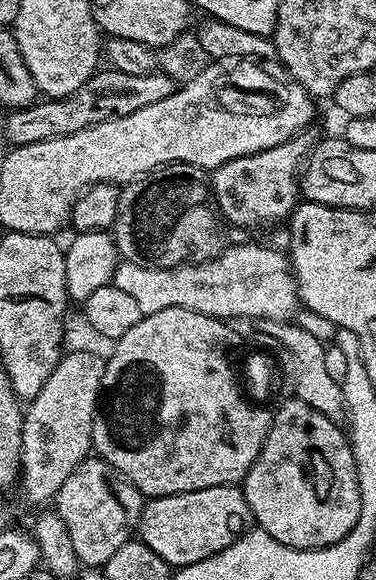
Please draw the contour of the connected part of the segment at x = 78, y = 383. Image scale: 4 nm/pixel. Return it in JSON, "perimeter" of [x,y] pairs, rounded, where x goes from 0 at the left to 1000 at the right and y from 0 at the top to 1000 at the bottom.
{"perimeter":[[[234,602],[173,607],[160,624],[133,640],[133,653],[112,660],[112,674],[72,693],[59,729],[59,798],[53,800],[51,841],[64,841],[64,857],[90,869],[136,866],[149,850],[186,826],[197,805],[207,805],[247,779],[245,731],[255,714],[255,697],[266,693],[266,662],[277,645],[277,622],[255,617]]]}

